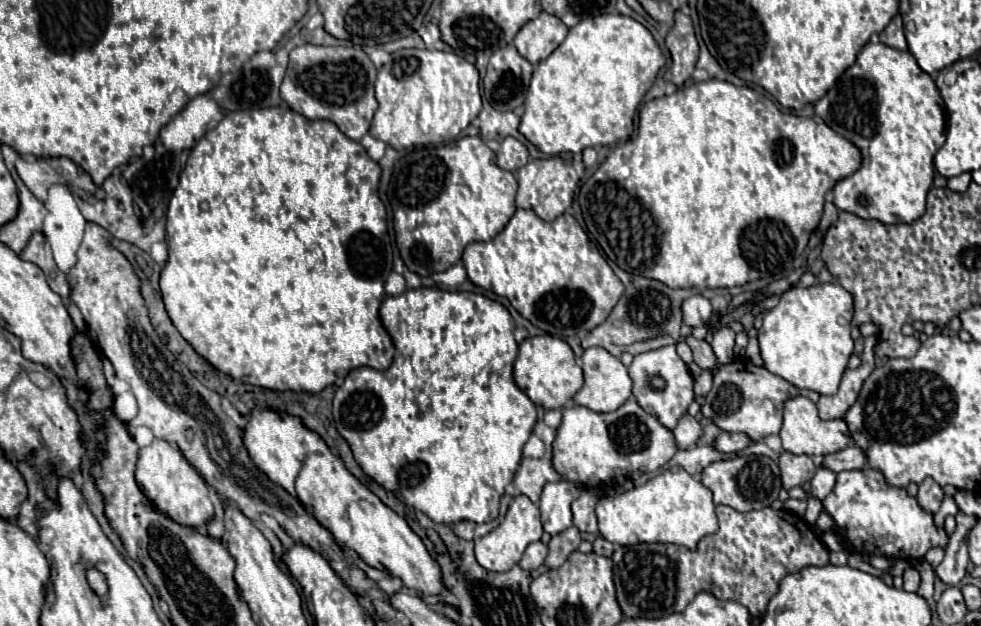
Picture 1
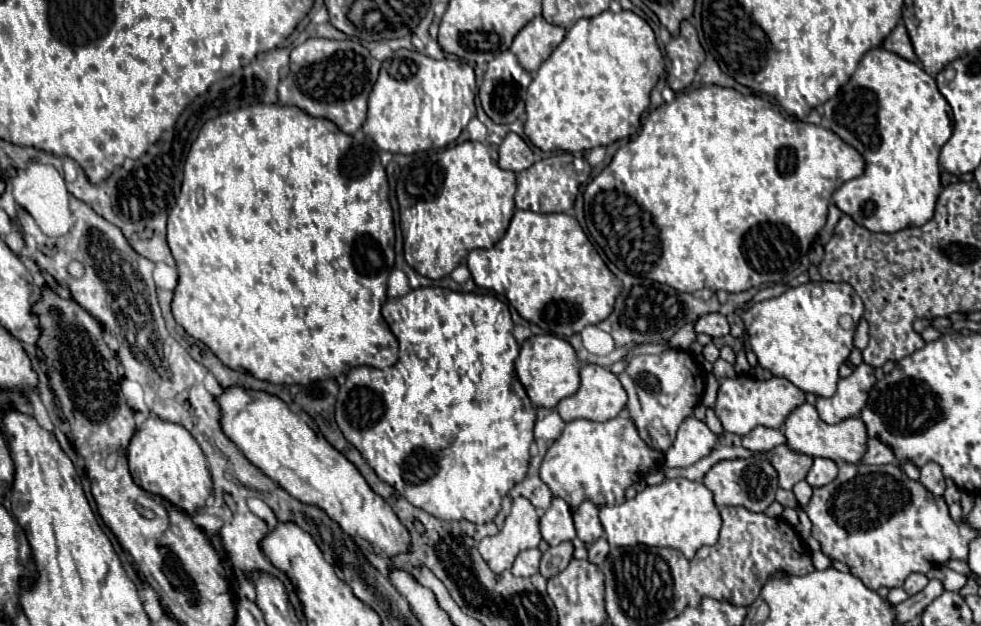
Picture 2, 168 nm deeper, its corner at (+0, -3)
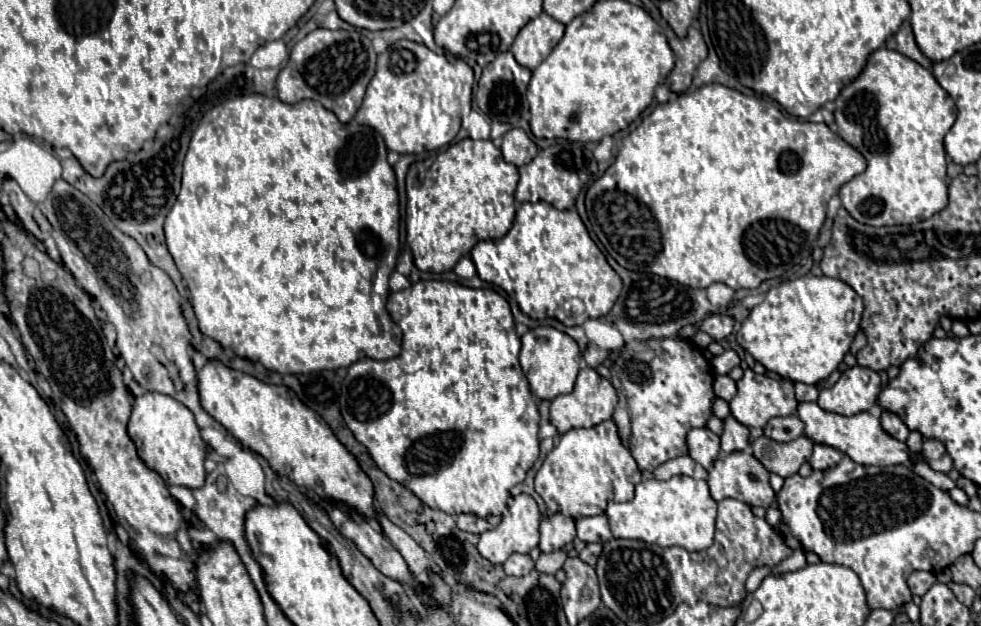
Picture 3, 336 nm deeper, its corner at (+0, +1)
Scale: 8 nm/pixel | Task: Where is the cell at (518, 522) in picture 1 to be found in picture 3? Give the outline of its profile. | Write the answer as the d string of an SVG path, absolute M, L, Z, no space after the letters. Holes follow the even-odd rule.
M519 493L517 497L513 497L513 501L509 505L509 511L501 519L501 523L495 529L485 531L481 535L479 545L477 545L479 553L493 565L505 563L511 553L529 553L539 543L539 521L541 521L541 513L539 513L539 507L535 503L535 499L529 497L527 493Z

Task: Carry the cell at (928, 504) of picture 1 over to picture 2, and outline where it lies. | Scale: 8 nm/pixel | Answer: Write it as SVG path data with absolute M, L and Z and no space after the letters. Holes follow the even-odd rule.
M925 463L921 467L921 479L919 479L933 495L943 495L945 491L945 477L941 473L941 467L937 463Z

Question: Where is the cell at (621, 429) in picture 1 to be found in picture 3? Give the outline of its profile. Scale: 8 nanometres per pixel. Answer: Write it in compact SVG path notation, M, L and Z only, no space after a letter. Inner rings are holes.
M613 419L603 421L595 427L581 427L581 429L571 429L563 435L559 435L559 443L547 453L541 469L535 475L535 491L543 497L547 509L551 513L565 513L573 519L589 517L589 515L599 515L605 513L607 501L631 501L633 499L633 489L635 485L643 479L643 471L637 467L631 451L623 445L619 437L619 429Z

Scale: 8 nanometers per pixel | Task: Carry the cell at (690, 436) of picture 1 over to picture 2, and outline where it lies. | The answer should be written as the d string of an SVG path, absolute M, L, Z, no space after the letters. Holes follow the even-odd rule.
M687 417L677 431L677 439L669 447L669 453L665 453L665 465L689 467L699 459L707 457L715 445L717 435L703 421Z

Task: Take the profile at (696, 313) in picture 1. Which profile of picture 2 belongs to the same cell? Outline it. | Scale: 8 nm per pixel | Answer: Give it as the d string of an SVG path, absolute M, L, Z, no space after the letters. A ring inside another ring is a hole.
M709 313L697 319L697 333L707 333L709 337L723 337L729 333L729 323L721 313Z

